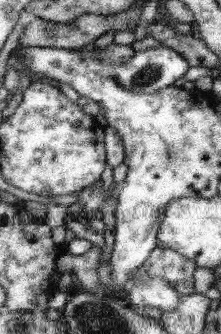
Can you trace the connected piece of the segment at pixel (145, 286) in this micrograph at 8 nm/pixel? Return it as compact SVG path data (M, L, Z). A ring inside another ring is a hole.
M149 277L147 281L137 279L128 286L125 303L133 309L151 306L161 309L161 314L171 313L179 305L180 294L161 277Z

